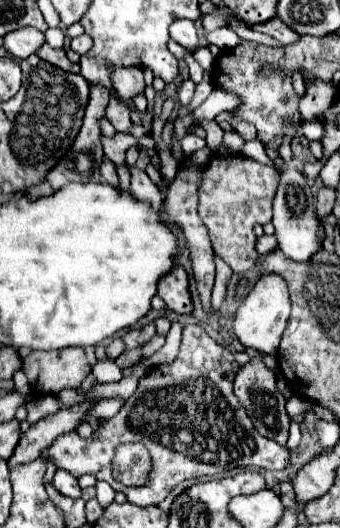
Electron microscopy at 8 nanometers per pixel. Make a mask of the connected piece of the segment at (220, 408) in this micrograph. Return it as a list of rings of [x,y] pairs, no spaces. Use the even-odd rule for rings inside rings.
[[[186,326],[176,362],[150,368],[148,374],[140,378],[138,390],[124,402],[114,418],[100,424],[98,432],[88,440],[80,438],[78,432],[60,436],[60,440],[48,448],[48,458],[58,470],[66,470],[74,478],[92,474],[96,480],[108,482],[136,506],[160,504],[180,482],[200,476],[218,478],[244,466],[284,470],[290,464],[290,450],[256,432],[234,394],[234,376],[238,370],[240,364],[228,348],[212,340],[200,326]],[[124,442],[140,442],[150,450],[154,470],[148,486],[128,488],[112,478],[112,456],[116,446]]]

